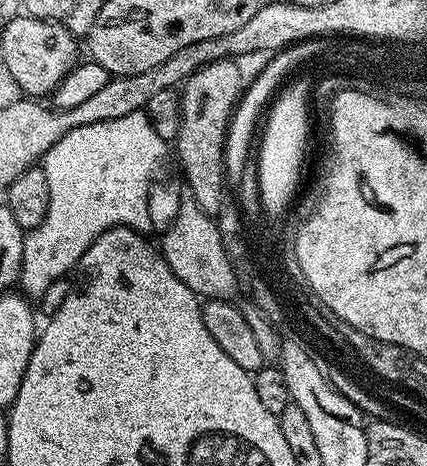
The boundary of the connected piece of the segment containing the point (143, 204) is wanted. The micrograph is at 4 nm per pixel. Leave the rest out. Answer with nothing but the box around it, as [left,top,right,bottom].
[18,109,169,298]

